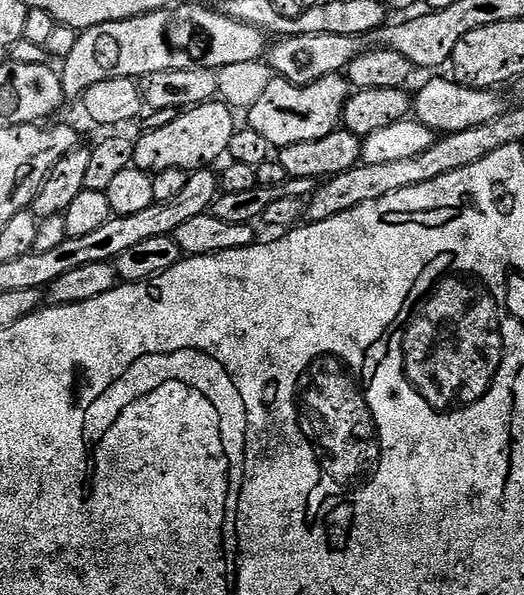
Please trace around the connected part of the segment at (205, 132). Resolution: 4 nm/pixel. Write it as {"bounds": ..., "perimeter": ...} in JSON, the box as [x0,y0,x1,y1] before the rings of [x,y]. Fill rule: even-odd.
{"bounds":[134,100,238,175],"perimeter":[[[213,100],[185,109],[177,113],[175,120],[153,131],[144,130],[141,138],[135,139],[134,165],[138,170],[145,170],[153,175],[158,172],[166,172],[166,168],[178,168],[179,170],[194,171],[211,167],[212,162],[222,159],[228,153],[230,136],[238,128],[237,115],[231,106],[226,103]]]}

